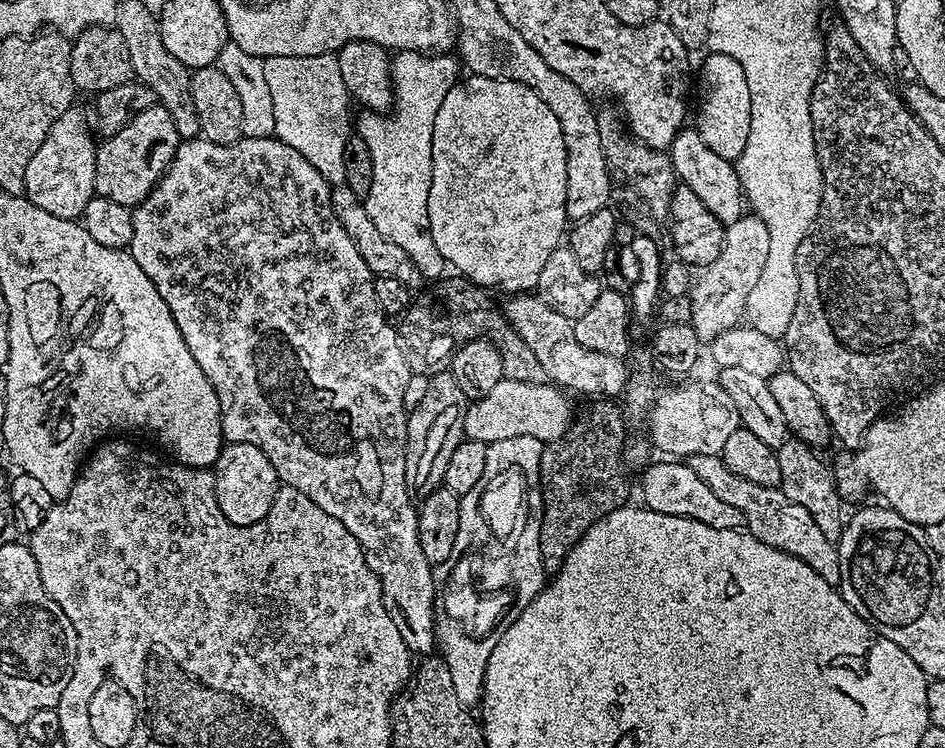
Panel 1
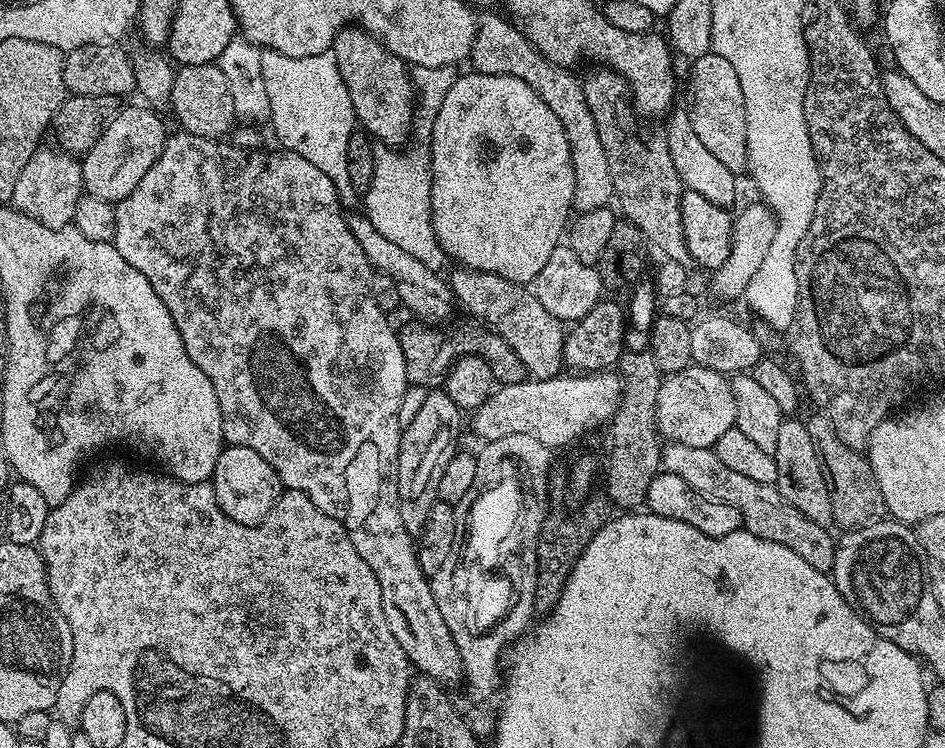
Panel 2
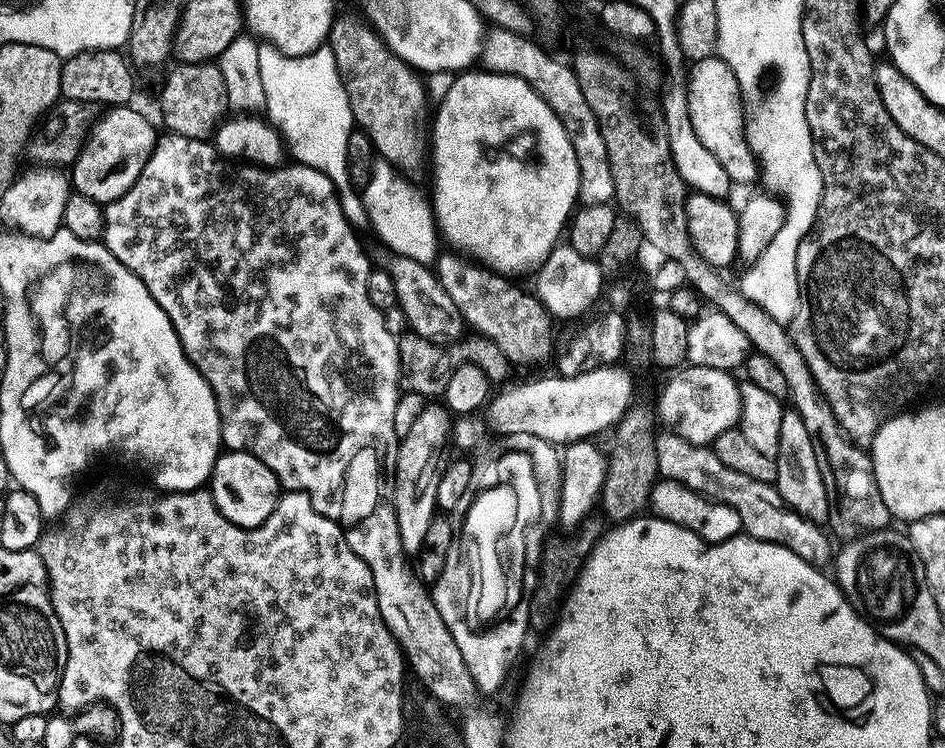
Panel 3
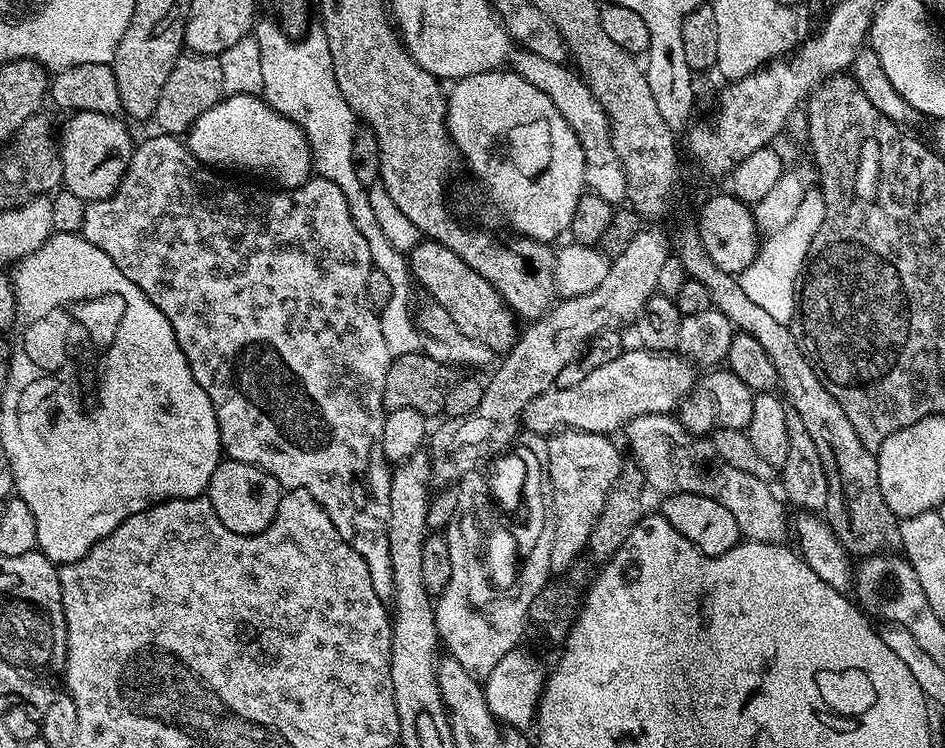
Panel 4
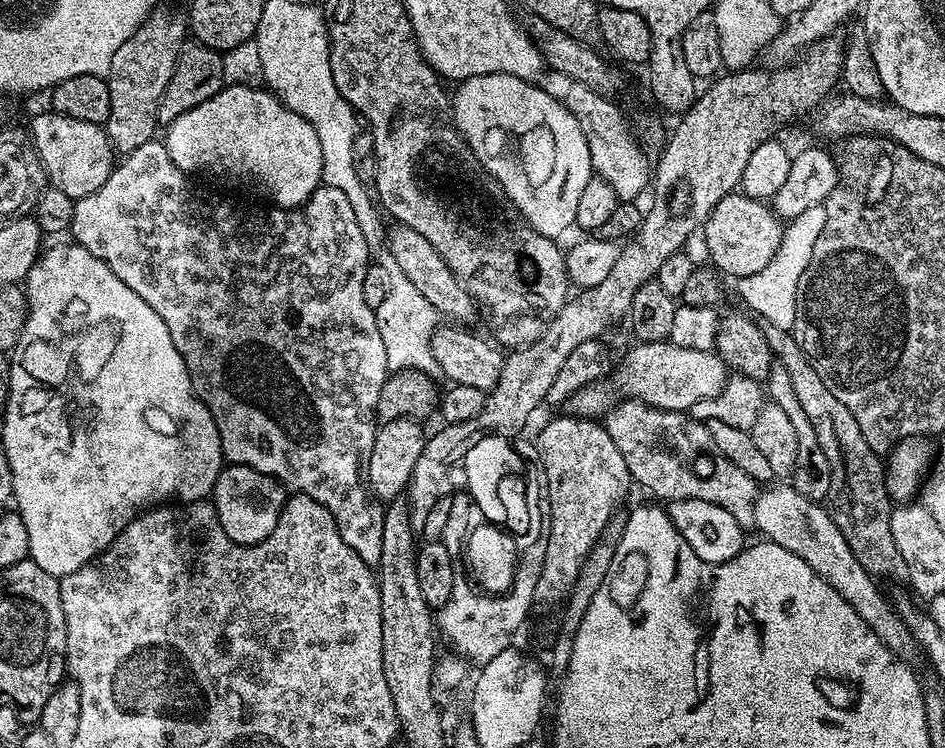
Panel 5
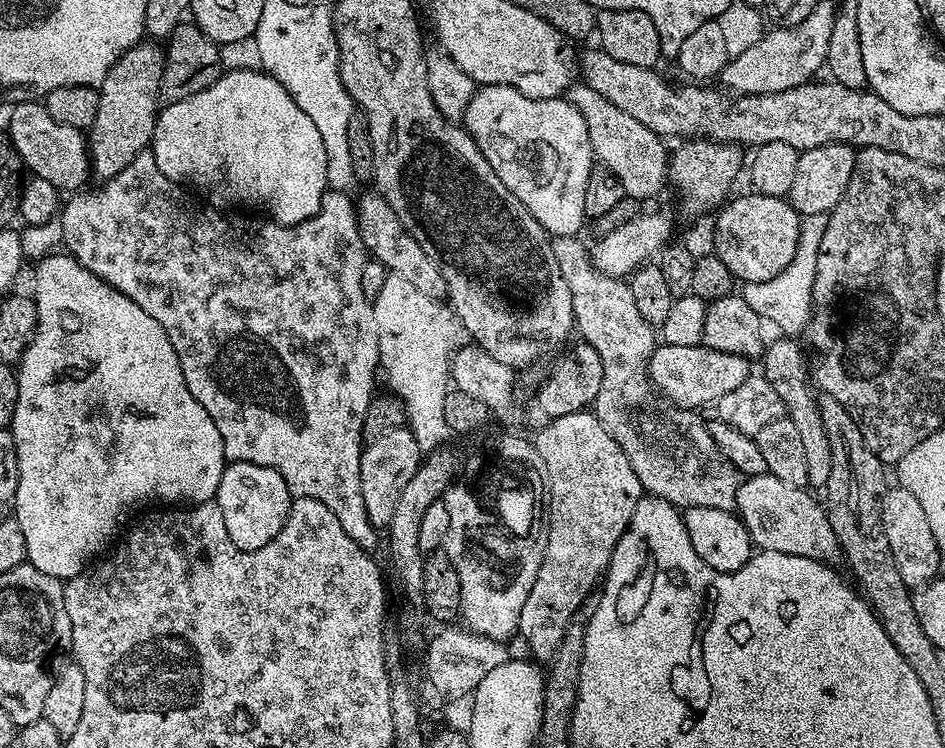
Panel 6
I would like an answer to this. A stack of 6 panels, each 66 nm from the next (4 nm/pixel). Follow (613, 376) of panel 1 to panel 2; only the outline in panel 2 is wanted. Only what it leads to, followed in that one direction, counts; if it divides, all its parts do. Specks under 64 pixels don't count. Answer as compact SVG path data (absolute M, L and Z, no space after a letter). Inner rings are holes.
M456 266L453 269L452 276L450 275L450 287L455 303L459 307L461 304L473 316L473 321L479 322L488 331L503 339L535 379L551 380L553 376L561 375L563 368L560 367L565 367L566 364L564 359L565 325L556 320L554 314L550 314L550 310L542 306L542 302L538 302L536 293L531 287L516 284L513 280L507 280L498 274L479 272L473 268Z

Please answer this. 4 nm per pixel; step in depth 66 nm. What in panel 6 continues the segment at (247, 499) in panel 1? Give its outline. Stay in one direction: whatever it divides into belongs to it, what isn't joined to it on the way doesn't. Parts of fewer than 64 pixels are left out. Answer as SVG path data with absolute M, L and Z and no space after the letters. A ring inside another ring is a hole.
M232 462L224 469L222 482L218 482L214 499L222 510L230 542L234 542L238 550L249 552L266 546L266 542L270 542L276 537L278 530L282 530L288 520L288 511L292 508L294 497L278 470L250 462Z

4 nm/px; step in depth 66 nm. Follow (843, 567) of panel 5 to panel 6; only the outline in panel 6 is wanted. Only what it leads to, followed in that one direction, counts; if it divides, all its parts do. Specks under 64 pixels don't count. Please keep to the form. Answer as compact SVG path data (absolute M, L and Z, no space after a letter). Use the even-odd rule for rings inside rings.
M767 474L763 476L750 476L739 481L738 487L736 489L735 511L738 513L740 519L744 521L744 525L746 526L746 530L750 534L752 543L757 549L763 550L765 552L777 552L778 554L794 554L798 558L814 558L815 560L820 560L826 565L831 565L833 562L836 562L832 560L837 559L839 561L842 556L840 543L838 542L838 538L834 534L834 526L830 526L830 518L828 517L825 505L821 503L821 501L819 504L819 502L811 496L811 494L813 495L811 491L808 491L809 493L803 491L806 491L803 487L782 482L782 478L774 478L773 476L769 476Z

